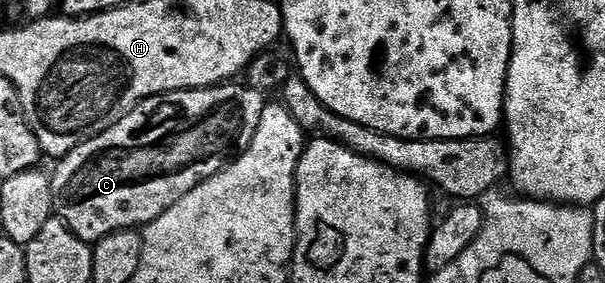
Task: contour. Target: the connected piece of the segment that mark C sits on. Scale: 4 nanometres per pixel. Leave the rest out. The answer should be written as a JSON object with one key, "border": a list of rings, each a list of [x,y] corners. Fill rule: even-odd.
{"border":[[[239,84],[206,86],[200,90],[174,90],[172,94],[159,94],[156,98],[146,98],[144,102],[137,103],[124,118],[117,120],[117,124],[113,124],[113,128],[109,128],[98,134],[96,138],[91,138],[85,144],[73,148],[73,152],[69,152],[64,158],[58,159],[56,166],[59,167],[56,168],[55,174],[50,175],[51,209],[54,217],[64,222],[81,241],[94,244],[100,242],[105,236],[116,234],[122,230],[145,228],[150,222],[157,220],[157,216],[166,214],[169,210],[174,210],[177,200],[181,200],[181,196],[185,196],[193,188],[203,185],[205,180],[209,180],[212,176],[218,174],[224,166],[228,165],[236,152],[251,145],[251,133],[255,130],[261,102],[255,99],[253,91],[243,91],[241,87],[235,85]]]}

